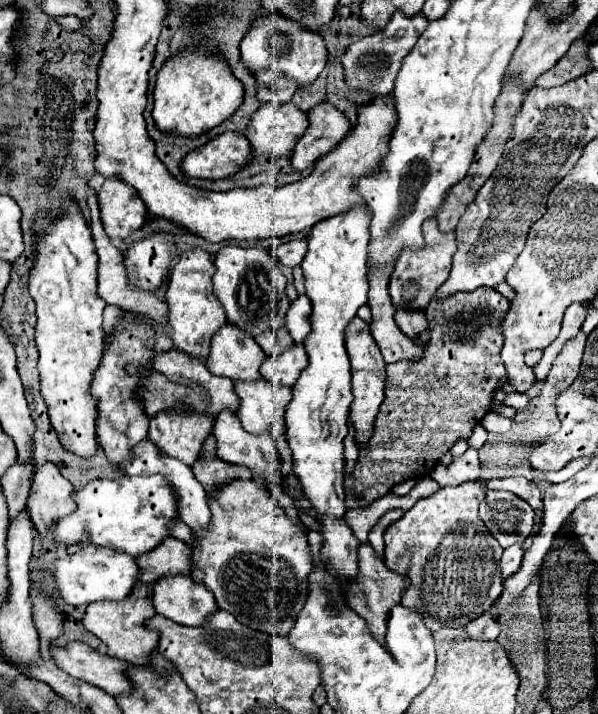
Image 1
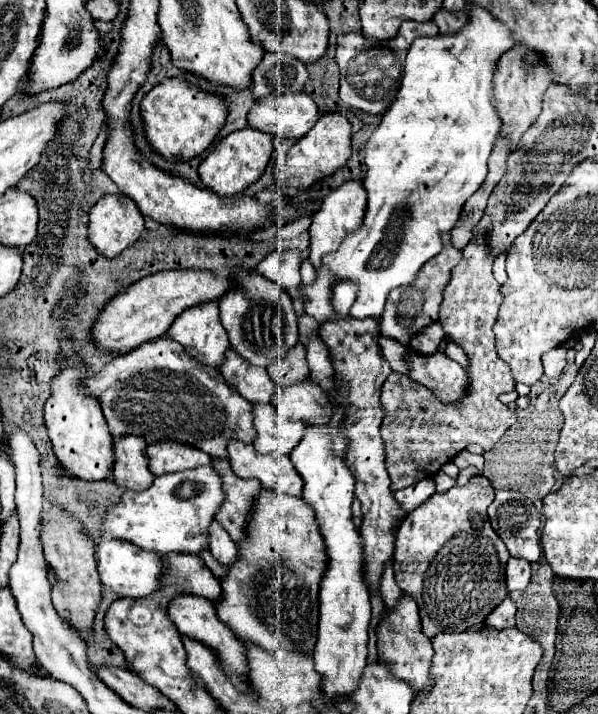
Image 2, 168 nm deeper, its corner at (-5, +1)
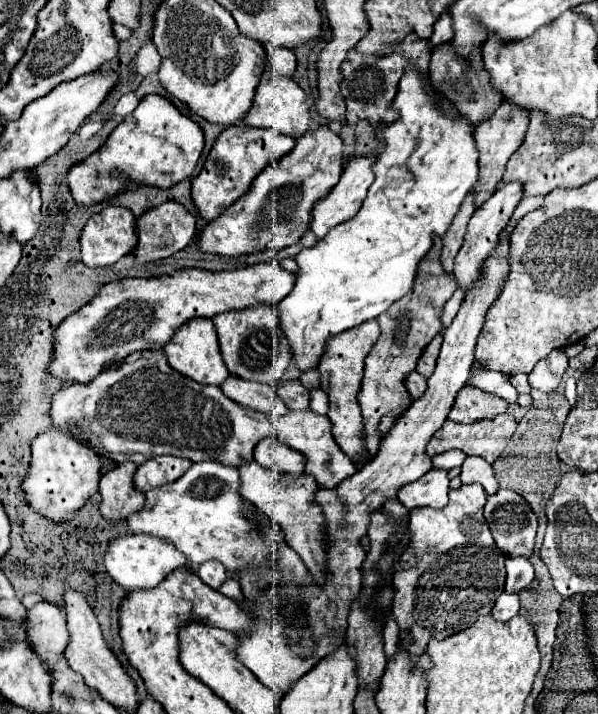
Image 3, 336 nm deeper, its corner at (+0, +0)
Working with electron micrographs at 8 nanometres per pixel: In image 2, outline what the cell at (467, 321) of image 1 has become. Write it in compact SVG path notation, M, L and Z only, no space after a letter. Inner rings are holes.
M471 238L471 242L463 248L461 264L453 270L451 282L443 294L445 298L441 304L441 326L445 334L465 350L471 362L467 368L471 386L463 402L443 404L431 390L397 372L393 372L383 384L381 406L384 418L380 433L393 492L407 488L423 478L435 476L445 462L453 460L469 444L479 444L483 450L491 450L495 442L499 442L501 436L517 422L517 414L507 404L499 402L499 394L515 390L515 380L509 366L497 356L495 350L493 324L503 296L491 268L493 258L487 258L487 242L483 242L483 238Z

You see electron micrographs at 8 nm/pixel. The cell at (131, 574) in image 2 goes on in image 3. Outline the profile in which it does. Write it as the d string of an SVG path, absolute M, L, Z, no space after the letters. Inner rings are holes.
M124 535L110 541L104 557L104 565L112 581L124 587L126 591L154 589L162 579L166 579L166 575L170 575L178 567L194 569L194 565L188 563L186 555L178 553L176 547L162 543L162 539L150 539L150 535Z

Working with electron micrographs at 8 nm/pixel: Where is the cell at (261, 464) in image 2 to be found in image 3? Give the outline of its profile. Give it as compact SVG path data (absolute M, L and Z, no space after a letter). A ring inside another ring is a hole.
M242 461L238 467L240 473L240 493L242 497L250 499L250 503L254 503L256 507L260 507L272 521L276 521L282 531L286 533L286 541L288 545L302 557L304 565L308 567L308 571L316 577L316 581L324 579L324 559L326 559L326 547L324 547L324 519L322 519L322 511L320 507L316 507L314 501L314 493L318 489L318 483L312 475L302 473L298 477L294 475L278 475L272 469L262 467L260 463L252 461Z

